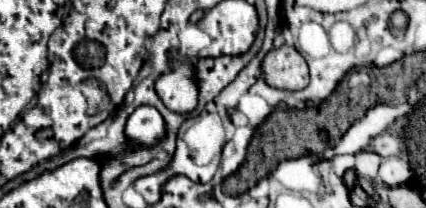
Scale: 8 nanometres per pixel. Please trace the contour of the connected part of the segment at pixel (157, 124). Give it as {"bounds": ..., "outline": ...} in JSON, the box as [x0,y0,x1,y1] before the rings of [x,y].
{"bounds":[126,106,164,146],"outline":[[[138,106],[128,122],[126,136],[134,146],[152,146],[164,136],[164,120],[154,106]]]}

